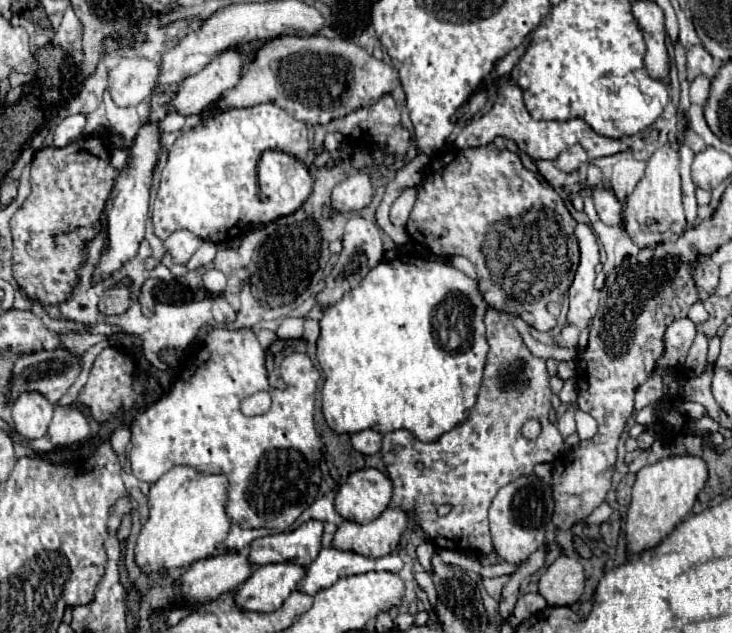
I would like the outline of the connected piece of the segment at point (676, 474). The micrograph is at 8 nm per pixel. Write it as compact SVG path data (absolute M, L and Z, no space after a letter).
M683 455L683 457L667 457L655 465L647 465L637 473L631 503L627 509L625 521L625 537L627 537L627 553L639 553L651 547L657 547L673 527L691 513L697 493L703 489L707 481L707 465L701 457Z

